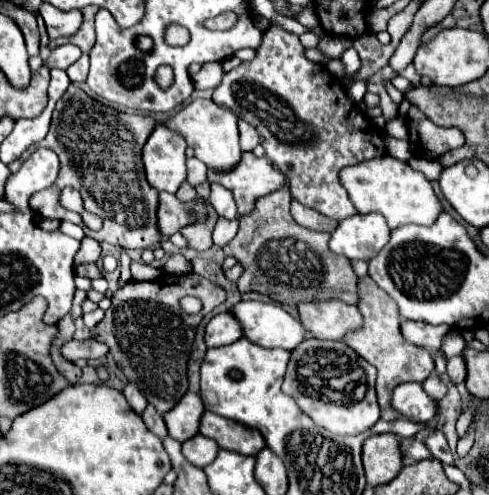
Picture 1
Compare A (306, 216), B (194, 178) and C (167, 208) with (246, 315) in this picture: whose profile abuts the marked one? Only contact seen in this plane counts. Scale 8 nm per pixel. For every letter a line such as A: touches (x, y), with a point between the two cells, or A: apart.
A: apart
B: apart
C: apart

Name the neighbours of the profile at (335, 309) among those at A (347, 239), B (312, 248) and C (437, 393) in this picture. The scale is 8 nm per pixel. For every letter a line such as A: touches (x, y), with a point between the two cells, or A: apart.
A: apart
B: touches (326, 300)
C: apart

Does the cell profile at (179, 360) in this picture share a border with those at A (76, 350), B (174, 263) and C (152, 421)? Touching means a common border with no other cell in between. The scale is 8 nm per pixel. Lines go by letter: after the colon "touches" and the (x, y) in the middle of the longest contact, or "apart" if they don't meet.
A: touches (103, 343)
B: touches (176, 273)
C: touches (156, 409)

